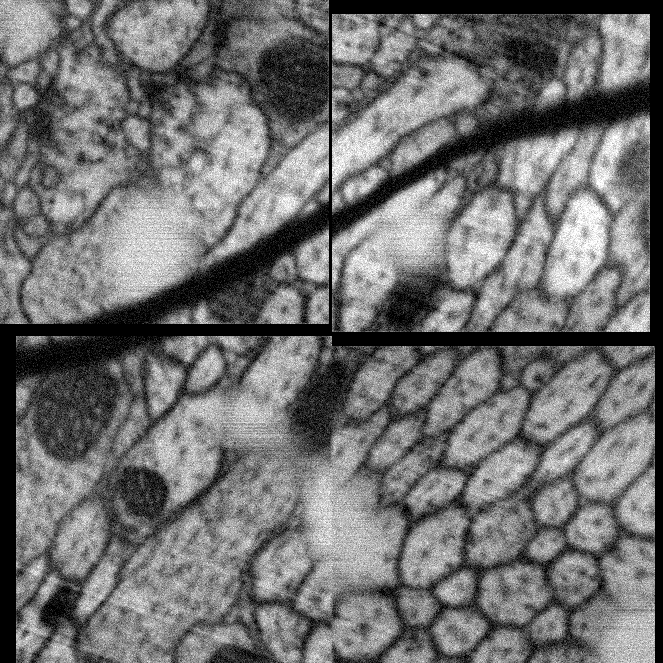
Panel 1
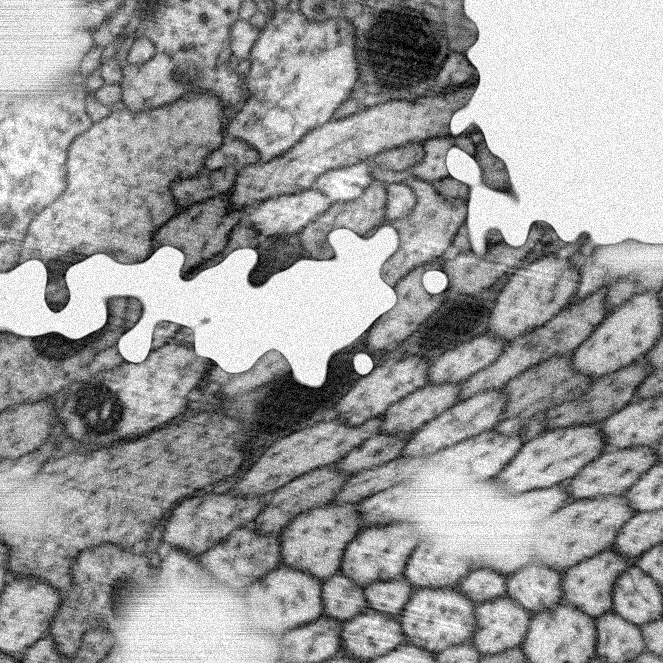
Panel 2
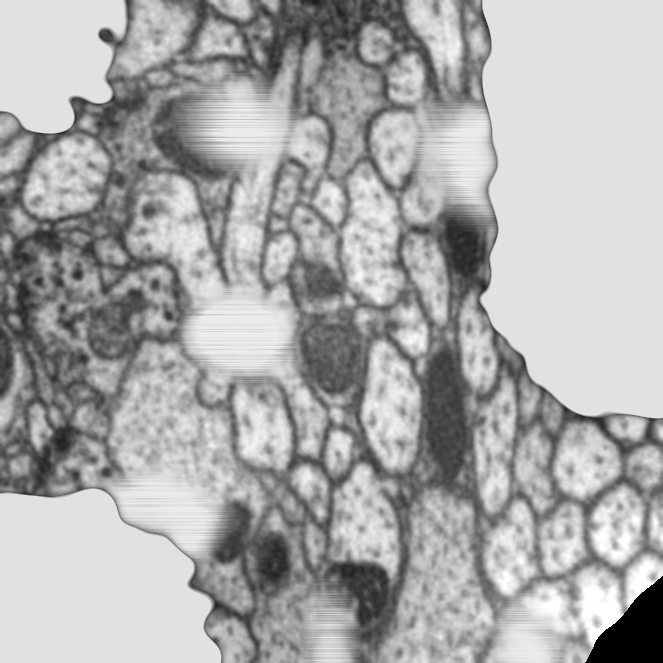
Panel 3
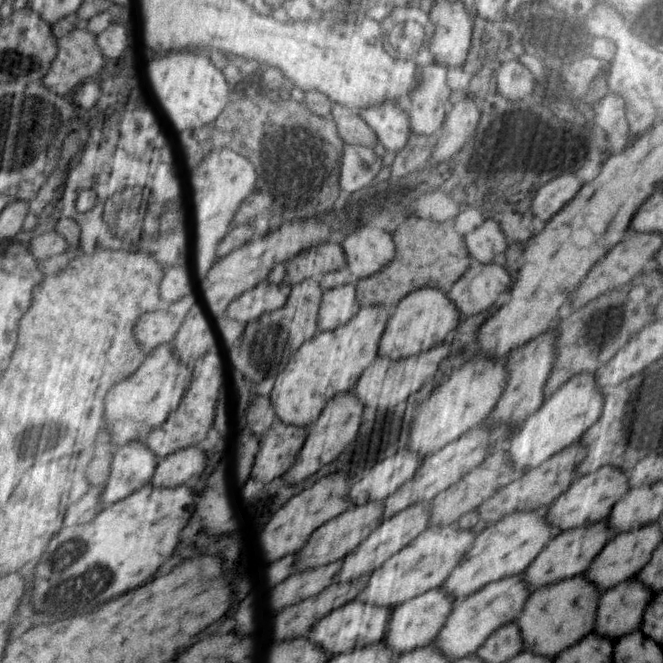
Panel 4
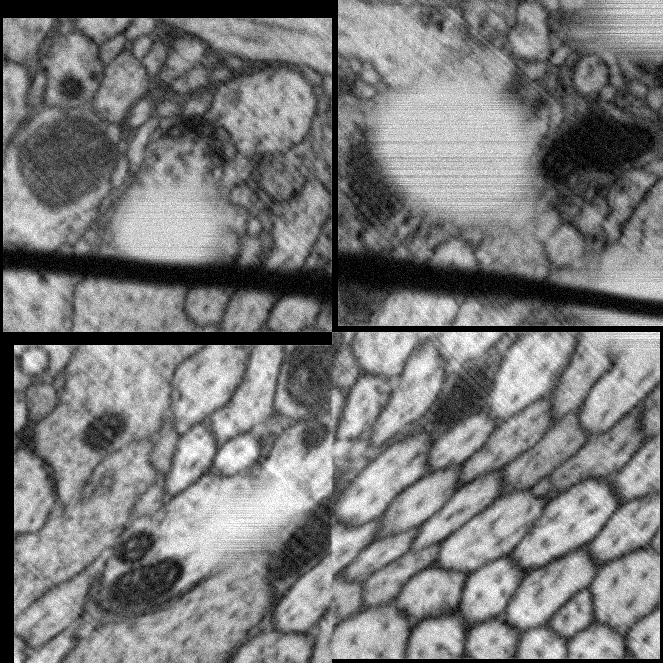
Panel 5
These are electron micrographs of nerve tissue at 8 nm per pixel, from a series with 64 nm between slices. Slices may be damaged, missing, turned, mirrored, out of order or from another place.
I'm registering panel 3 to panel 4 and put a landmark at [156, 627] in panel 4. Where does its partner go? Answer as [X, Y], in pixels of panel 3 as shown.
[447, 577]

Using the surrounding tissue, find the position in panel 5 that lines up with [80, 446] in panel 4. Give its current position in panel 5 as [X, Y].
[153, 428]

